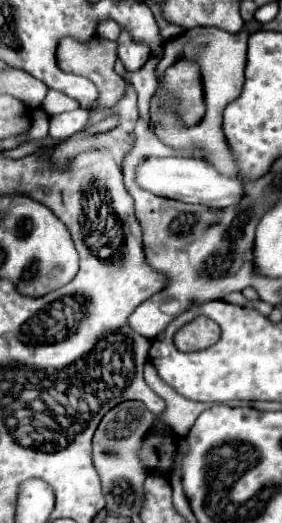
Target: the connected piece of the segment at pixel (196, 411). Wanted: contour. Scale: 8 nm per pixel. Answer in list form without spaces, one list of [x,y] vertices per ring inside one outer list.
[[[150,362],[144,366],[144,379],[146,384],[166,402],[166,408],[164,408],[160,418],[168,426],[174,426],[174,432],[178,436],[186,436],[188,430],[192,428],[192,422],[200,416],[200,412],[210,408],[208,404],[192,402],[192,400],[180,396],[178,392],[174,392],[168,384],[164,384],[160,380],[160,376],[158,376],[156,369]]]

